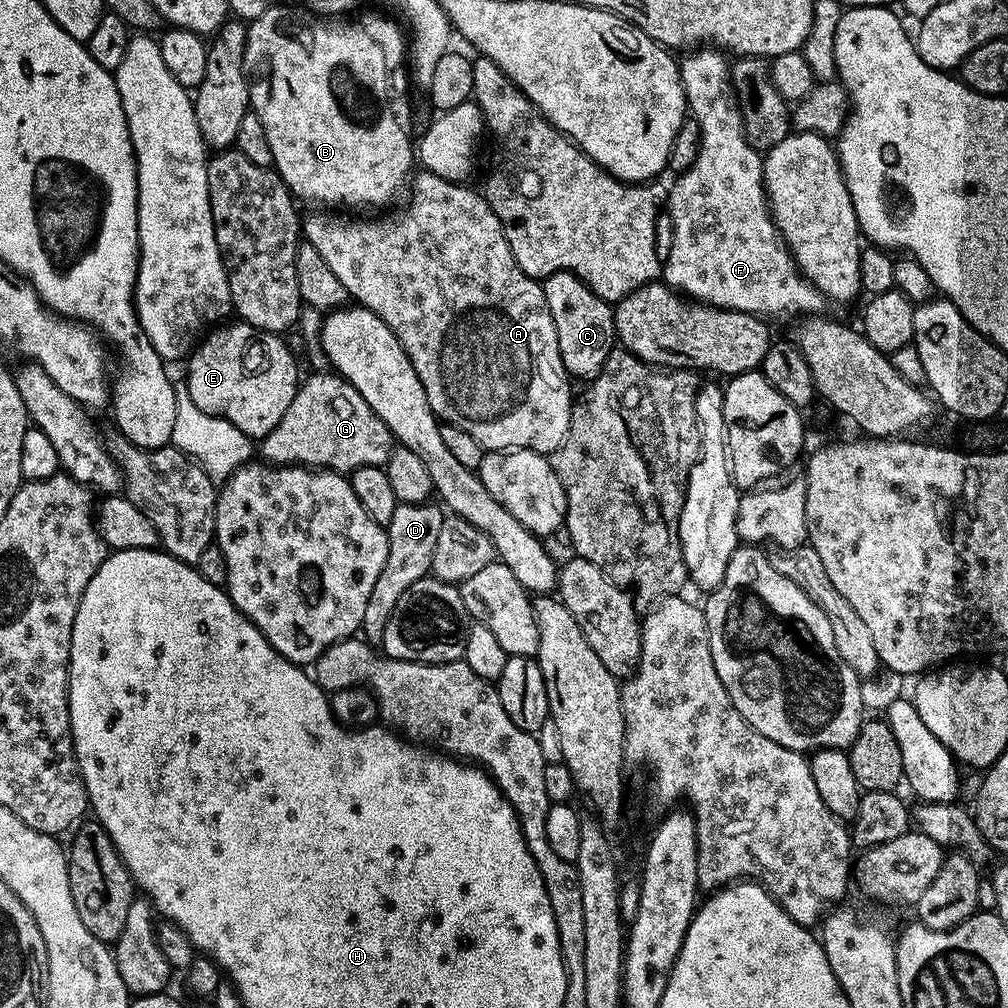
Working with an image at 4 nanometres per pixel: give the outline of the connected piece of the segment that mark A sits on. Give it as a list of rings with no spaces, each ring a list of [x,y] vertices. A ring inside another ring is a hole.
[[[431,170],[422,171],[424,172],[418,173],[419,171],[417,171],[415,175],[411,177],[410,189],[412,188],[412,197],[409,198],[408,205],[406,205],[401,212],[396,212],[393,216],[384,216],[381,220],[335,220],[332,216],[312,216],[308,220],[307,217],[302,224],[303,235],[306,237],[307,243],[312,244],[314,250],[318,250],[318,254],[322,254],[322,258],[326,258],[326,266],[330,266],[330,270],[334,270],[334,274],[338,274],[338,282],[342,282],[342,286],[348,292],[349,297],[359,305],[371,309],[372,312],[382,317],[386,324],[390,326],[390,330],[400,339],[400,345],[406,350],[406,354],[410,358],[410,362],[414,366],[414,370],[418,374],[422,386],[426,390],[426,398],[430,402],[434,414],[443,421],[443,423],[453,424],[462,430],[466,430],[466,434],[473,436],[473,438],[489,452],[507,452],[513,448],[525,448],[526,450],[551,454],[555,452],[557,446],[568,437],[568,427],[570,426],[572,405],[574,403],[574,392],[572,396],[573,381],[570,379],[568,371],[564,368],[562,354],[558,350],[558,334],[554,330],[554,318],[550,318],[550,310],[546,306],[546,294],[544,293],[541,281],[533,280],[532,277],[525,274],[518,266],[518,262],[510,250],[510,242],[506,238],[504,228],[500,225],[500,219],[494,214],[494,210],[488,205],[487,199],[485,199],[481,193],[479,196],[474,189],[467,188],[469,186],[467,183],[450,180],[448,177],[440,175],[438,172]]]

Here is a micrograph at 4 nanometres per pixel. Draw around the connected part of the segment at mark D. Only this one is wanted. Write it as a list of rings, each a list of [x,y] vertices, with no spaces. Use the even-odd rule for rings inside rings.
[[[397,503],[394,518],[386,526],[388,534],[388,553],[386,566],[382,566],[382,574],[378,574],[378,582],[374,582],[374,591],[366,601],[366,614],[362,614],[363,639],[373,646],[383,645],[386,634],[386,622],[390,622],[390,614],[394,614],[394,606],[398,606],[398,598],[414,586],[414,582],[423,580],[429,575],[434,562],[434,546],[438,546],[438,533],[442,530],[446,512],[439,503],[423,504]]]

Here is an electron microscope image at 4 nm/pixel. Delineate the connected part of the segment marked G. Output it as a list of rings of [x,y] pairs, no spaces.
[[[316,370],[313,376],[305,375],[299,388],[294,394],[294,402],[282,414],[282,422],[274,426],[272,436],[276,440],[276,448],[272,448],[272,440],[261,439],[258,444],[265,461],[273,466],[298,464],[313,470],[331,470],[341,474],[350,474],[355,468],[362,466],[387,465],[394,451],[394,437],[386,422],[370,408],[366,398],[358,394],[358,390],[345,380],[343,376],[332,370]]]

